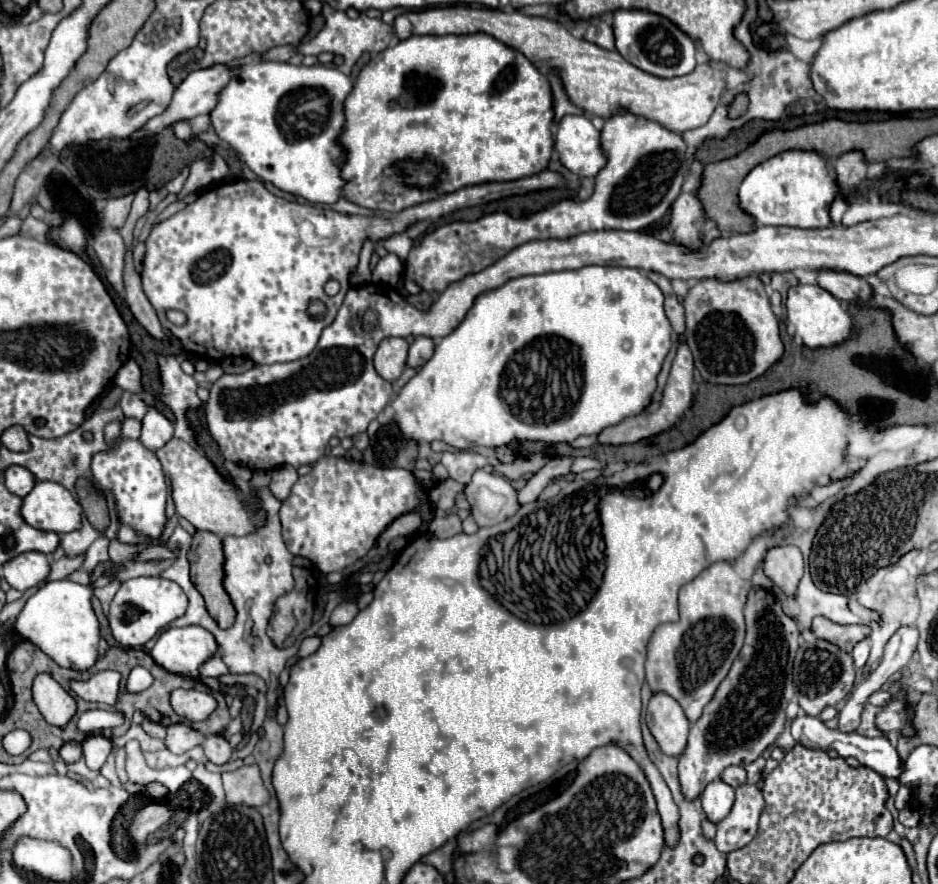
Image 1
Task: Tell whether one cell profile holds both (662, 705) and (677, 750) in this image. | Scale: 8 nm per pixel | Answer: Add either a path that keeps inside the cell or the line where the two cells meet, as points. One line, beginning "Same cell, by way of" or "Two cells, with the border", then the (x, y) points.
Same cell, by way of (668, 727)

